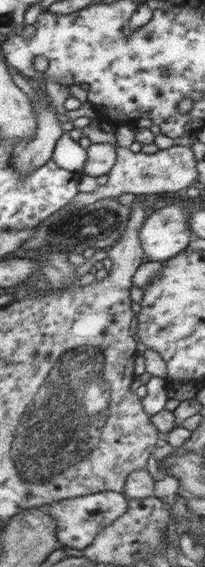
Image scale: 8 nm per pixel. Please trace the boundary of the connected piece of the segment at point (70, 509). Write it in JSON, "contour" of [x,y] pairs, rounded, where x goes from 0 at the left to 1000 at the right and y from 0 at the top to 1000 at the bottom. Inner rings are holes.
{"contour":[[[488,866],[410,875],[312,878],[205,894],[268,917],[288,961],[400,970],[454,954],[454,945],[527,922],[561,919],[620,894],[620,880],[585,868]]]}

